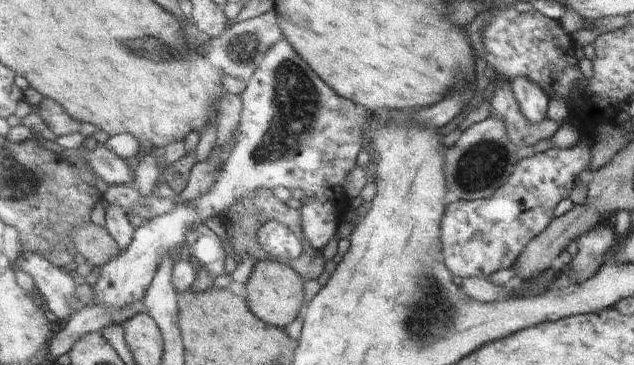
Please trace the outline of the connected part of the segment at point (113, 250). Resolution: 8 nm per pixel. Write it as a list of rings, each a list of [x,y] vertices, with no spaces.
[[[89,219],[82,225],[78,225],[78,229],[74,229],[74,233],[76,233],[74,241],[78,245],[78,253],[84,255],[82,261],[94,269],[101,268],[122,253],[120,247],[116,245],[116,241],[112,239],[112,235],[108,233],[108,229],[92,223]]]

